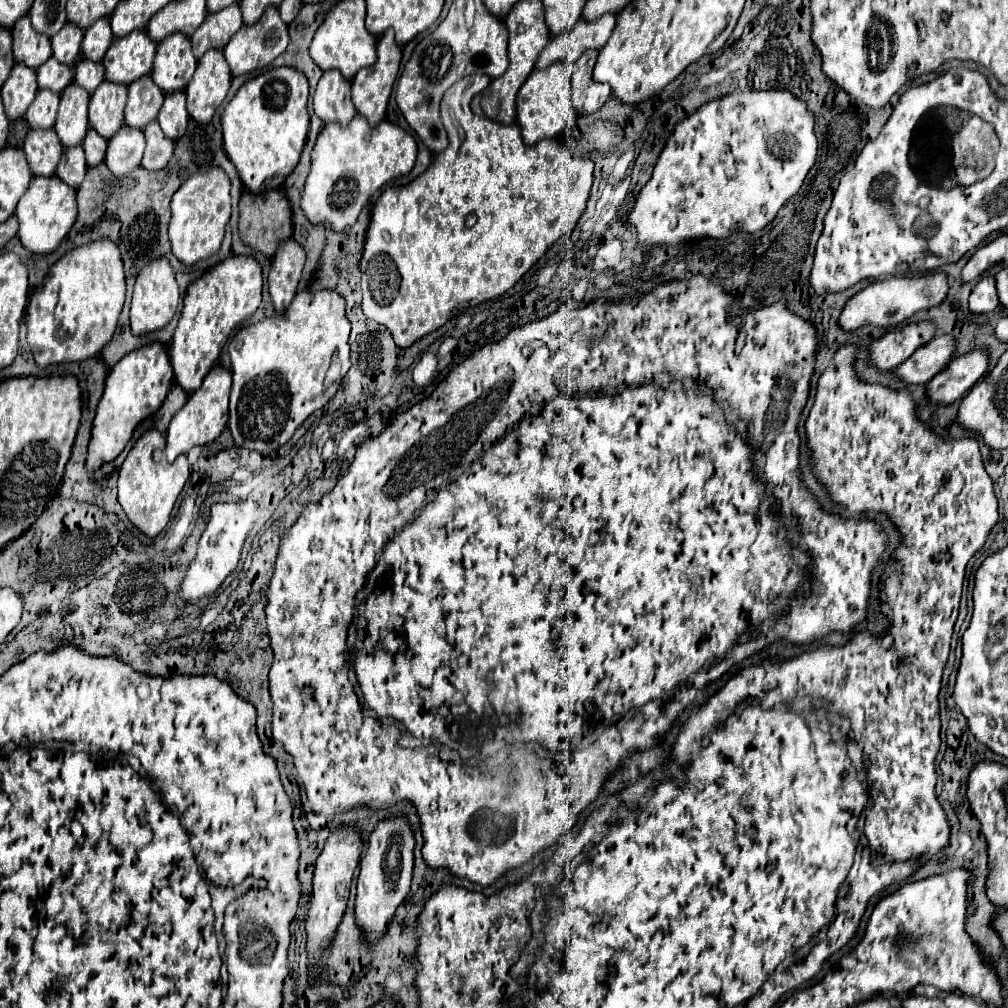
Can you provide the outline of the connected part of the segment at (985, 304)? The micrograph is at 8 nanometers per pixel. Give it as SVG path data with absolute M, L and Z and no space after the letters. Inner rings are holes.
M983 278L969 296L969 312L971 314L989 314L997 308L997 290L993 278Z

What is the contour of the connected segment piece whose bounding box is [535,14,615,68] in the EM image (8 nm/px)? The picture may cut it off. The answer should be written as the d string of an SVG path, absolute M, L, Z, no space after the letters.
M603 14L597 20L579 20L573 28L557 34L549 40L545 50L541 52L535 68L547 68L549 64L563 60L573 64L585 50L599 50L609 40L615 28L615 14Z

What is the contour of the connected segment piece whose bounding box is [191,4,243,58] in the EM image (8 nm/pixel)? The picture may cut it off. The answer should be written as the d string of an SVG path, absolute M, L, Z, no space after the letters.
M231 4L223 8L221 12L207 14L203 24L197 28L197 32L191 36L193 54L195 58L201 58L207 50L219 48L223 50L229 38L243 26L239 4Z

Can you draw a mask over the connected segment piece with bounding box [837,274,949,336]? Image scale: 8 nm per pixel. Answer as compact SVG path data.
M925 274L919 278L885 278L885 280L879 280L871 286L867 286L865 290L861 290L859 294L855 294L845 304L845 308L837 320L837 326L849 336L859 334L867 326L875 326L881 330L893 330L903 320L913 316L915 312L941 304L941 300L947 294L947 288L949 288L947 278L943 274Z

